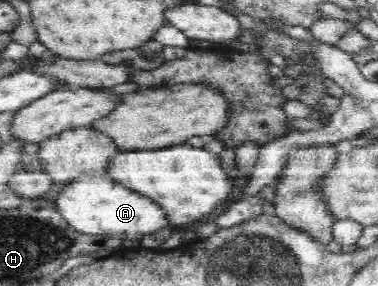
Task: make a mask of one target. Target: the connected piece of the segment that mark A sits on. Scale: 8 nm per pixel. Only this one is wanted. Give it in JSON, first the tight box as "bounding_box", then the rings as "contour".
{"bounding_box":[54,177,172,240],"contour":[[[83,177],[63,184],[54,202],[70,227],[82,234],[141,240],[158,229],[172,227],[158,204],[110,178]]]}

